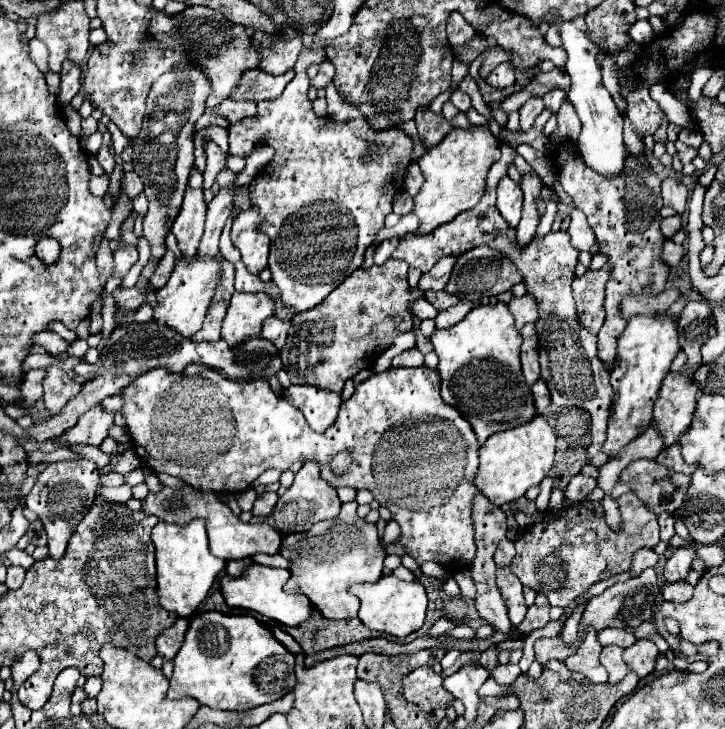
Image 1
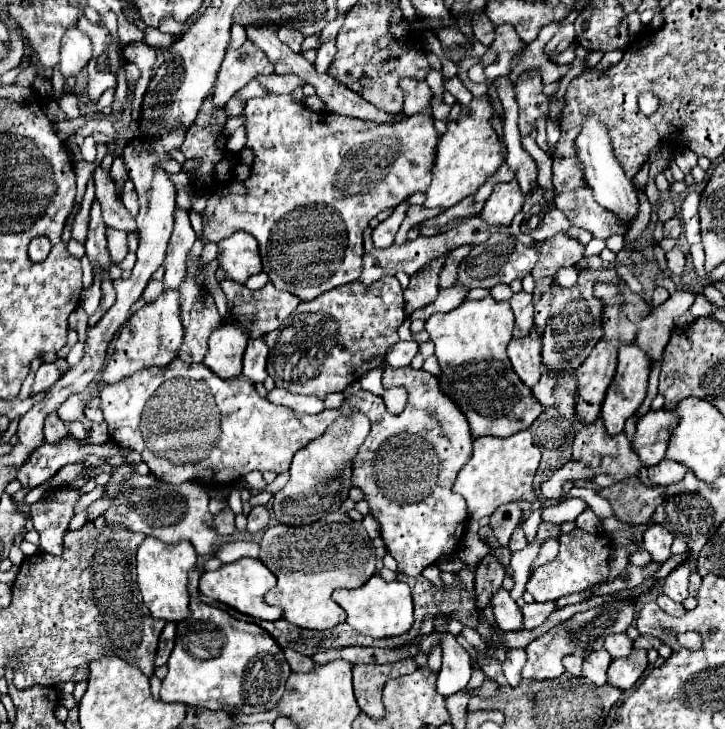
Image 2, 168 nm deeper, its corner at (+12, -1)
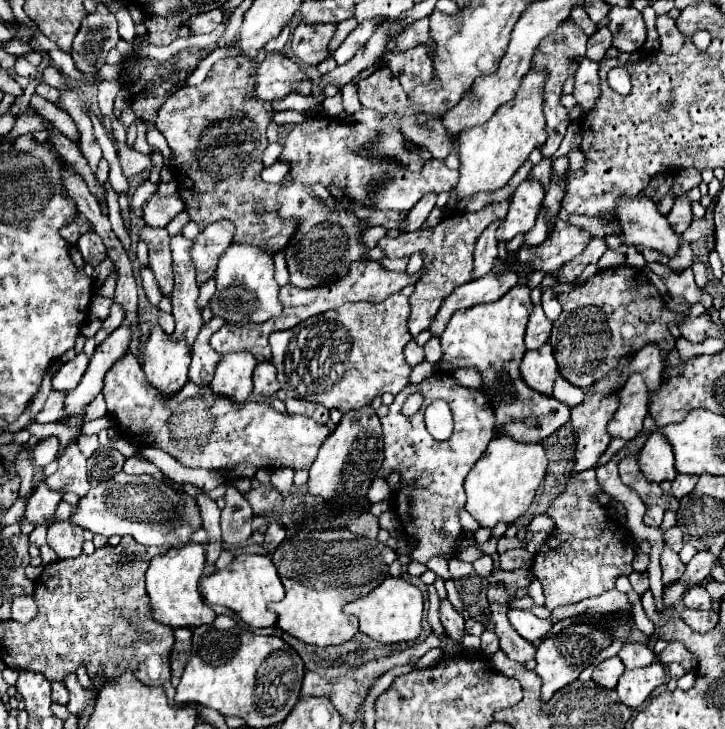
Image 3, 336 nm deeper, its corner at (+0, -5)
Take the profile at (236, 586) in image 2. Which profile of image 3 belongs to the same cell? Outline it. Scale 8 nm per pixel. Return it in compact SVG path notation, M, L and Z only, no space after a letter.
M242 553L234 557L226 569L202 579L202 593L208 603L218 603L232 609L244 623L252 627L272 627L276 623L276 613L270 613L266 605L270 601L284 599L284 585L280 583L276 567L268 555Z

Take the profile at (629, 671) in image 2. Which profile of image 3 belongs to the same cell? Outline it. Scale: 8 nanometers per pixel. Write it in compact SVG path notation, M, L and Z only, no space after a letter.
M656 661L656 663L650 663L648 667L626 669L616 685L616 691L622 703L636 709L662 683L666 683L666 669L662 663Z

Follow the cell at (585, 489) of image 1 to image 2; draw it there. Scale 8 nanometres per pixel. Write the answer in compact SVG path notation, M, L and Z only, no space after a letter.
M626 479L608 489L602 489L600 495L610 501L616 517L622 523L644 525L652 517L658 505L664 501L660 487L646 487L638 479Z

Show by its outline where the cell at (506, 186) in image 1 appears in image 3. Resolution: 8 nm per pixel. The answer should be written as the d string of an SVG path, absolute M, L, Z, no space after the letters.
M532 179L522 181L510 199L508 217L500 221L496 237L510 241L514 235L530 231L534 227L534 219L542 205L542 199L544 199L544 189L540 187L540 183Z

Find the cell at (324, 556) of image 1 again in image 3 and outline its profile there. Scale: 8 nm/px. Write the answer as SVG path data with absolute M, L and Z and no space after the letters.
M302 529L286 537L272 553L272 561L286 587L286 597L271 602L268 609L278 613L276 625L300 641L318 647L340 645L358 631L358 619L344 615L342 607L376 589L386 579L388 567L396 557L396 551L378 539L342 531L316 533Z

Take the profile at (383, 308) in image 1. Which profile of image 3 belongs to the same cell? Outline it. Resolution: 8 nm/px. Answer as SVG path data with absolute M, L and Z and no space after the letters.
M392 293L384 303L344 303L340 307L334 307L326 313L314 315L298 323L288 331L270 335L272 359L278 371L278 381L286 391L286 397L316 401L328 409L340 409L342 413L348 413L350 409L368 405L378 395L400 393L412 373L412 367L406 363L402 353L406 343L412 341L412 335L408 331L408 313L408 297L402 293Z

